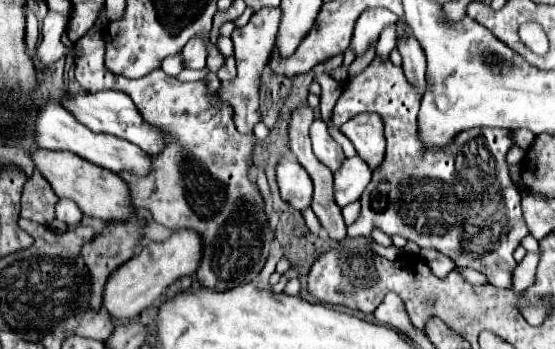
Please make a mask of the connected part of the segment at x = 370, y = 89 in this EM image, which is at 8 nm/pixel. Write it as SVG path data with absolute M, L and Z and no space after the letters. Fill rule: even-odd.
M373 60L359 76L345 84L343 94L339 96L333 108L333 122L353 118L359 112L377 112L385 122L385 138L387 138L387 154L379 168L373 170L373 178L363 192L363 210L359 220L347 228L349 238L357 238L359 234L369 234L373 228L393 236L399 234L405 240L415 242L419 248L435 248L449 256L459 268L473 268L483 272L493 286L499 286L499 268L501 268L501 252L513 252L519 242L529 234L529 228L523 220L521 212L521 194L513 184L507 164L505 150L501 146L501 130L499 128L471 128L455 136L455 142L443 148L435 148L433 152L425 150L419 132L417 132L417 112L419 112L419 96L417 90L407 82L401 68L387 62L381 64ZM497 230L495 242L489 244L489 232Z

